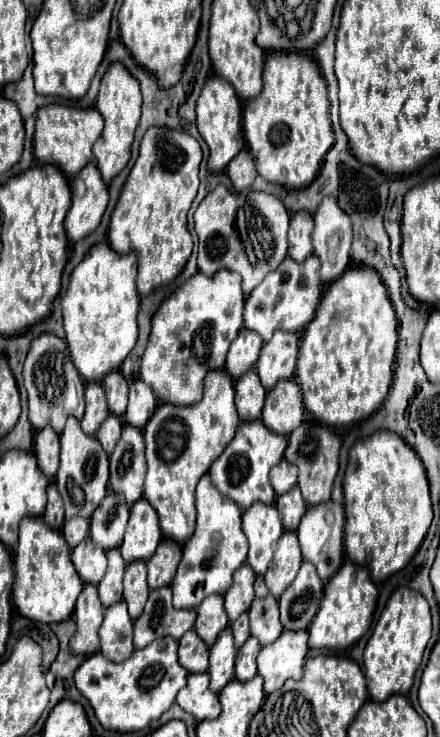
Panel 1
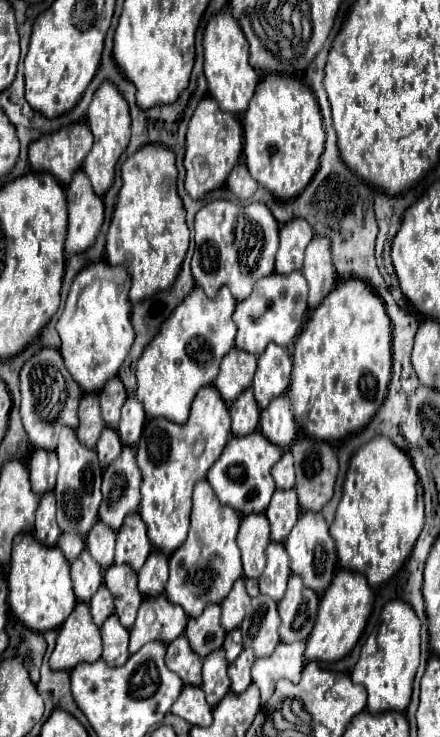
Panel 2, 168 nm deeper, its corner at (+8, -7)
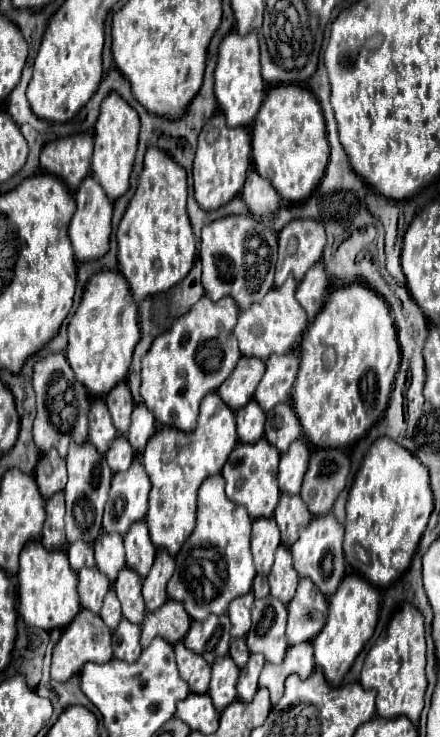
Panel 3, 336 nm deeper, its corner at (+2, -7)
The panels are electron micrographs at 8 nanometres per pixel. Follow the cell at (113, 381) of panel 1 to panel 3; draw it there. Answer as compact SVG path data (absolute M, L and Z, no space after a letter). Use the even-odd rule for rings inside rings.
M120 383L118 387L114 387L114 391L108 393L106 405L112 413L112 421L114 421L114 427L118 429L118 435L126 435L130 427L130 415L134 409L134 401L126 383Z

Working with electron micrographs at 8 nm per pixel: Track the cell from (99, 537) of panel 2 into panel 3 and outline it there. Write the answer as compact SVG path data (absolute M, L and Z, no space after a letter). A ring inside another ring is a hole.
M102 533L94 541L94 551L96 551L96 563L98 569L108 577L110 583L116 581L118 571L124 569L124 545L122 545L122 535L106 535Z

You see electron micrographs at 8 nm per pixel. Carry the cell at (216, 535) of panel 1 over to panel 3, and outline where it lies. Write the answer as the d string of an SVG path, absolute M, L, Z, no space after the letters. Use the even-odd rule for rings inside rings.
M208 477L198 491L196 529L176 555L176 571L168 583L168 597L184 603L194 621L204 621L210 613L222 615L232 599L252 589L256 575L250 551L252 519L246 507L232 503L224 491L224 477Z

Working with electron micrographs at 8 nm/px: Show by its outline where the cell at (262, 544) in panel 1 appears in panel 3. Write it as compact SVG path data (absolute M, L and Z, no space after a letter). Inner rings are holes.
M256 519L252 525L252 555L256 571L268 575L274 563L274 551L280 545L280 531L274 519Z

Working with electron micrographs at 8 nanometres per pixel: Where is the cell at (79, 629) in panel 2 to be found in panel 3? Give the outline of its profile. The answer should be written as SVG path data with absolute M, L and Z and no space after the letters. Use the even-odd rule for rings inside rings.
M82 609L74 617L74 621L64 629L60 641L52 649L52 679L64 683L72 675L78 675L88 661L106 663L110 659L112 659L112 633L110 633L110 629L102 623L102 619L98 615Z

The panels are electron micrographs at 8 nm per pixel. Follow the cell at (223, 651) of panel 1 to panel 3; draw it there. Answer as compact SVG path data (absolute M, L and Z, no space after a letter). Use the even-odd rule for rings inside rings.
M226 655L226 659L218 659L218 663L212 665L212 679L208 695L214 701L216 711L224 711L232 701L236 701L236 681L238 681L240 669L234 665L234 661Z

